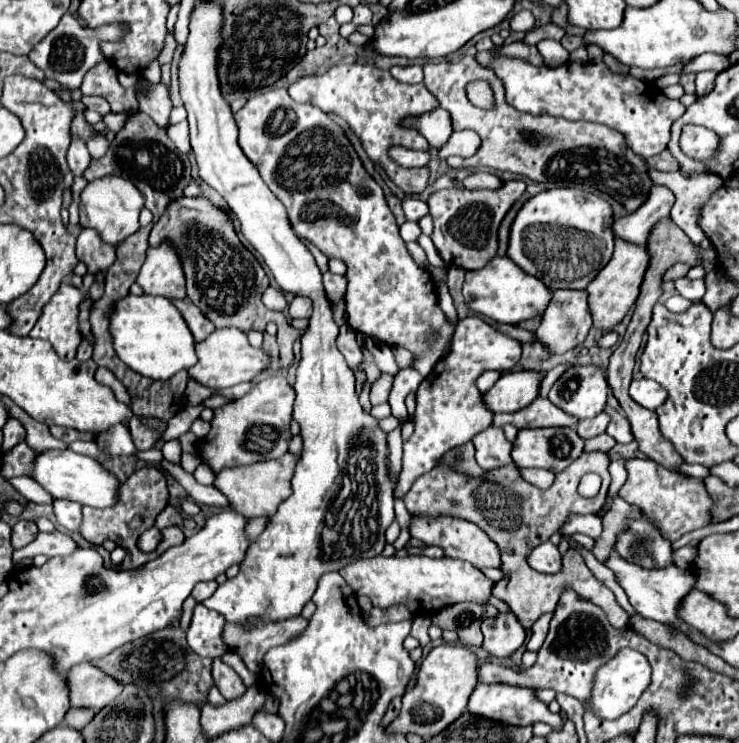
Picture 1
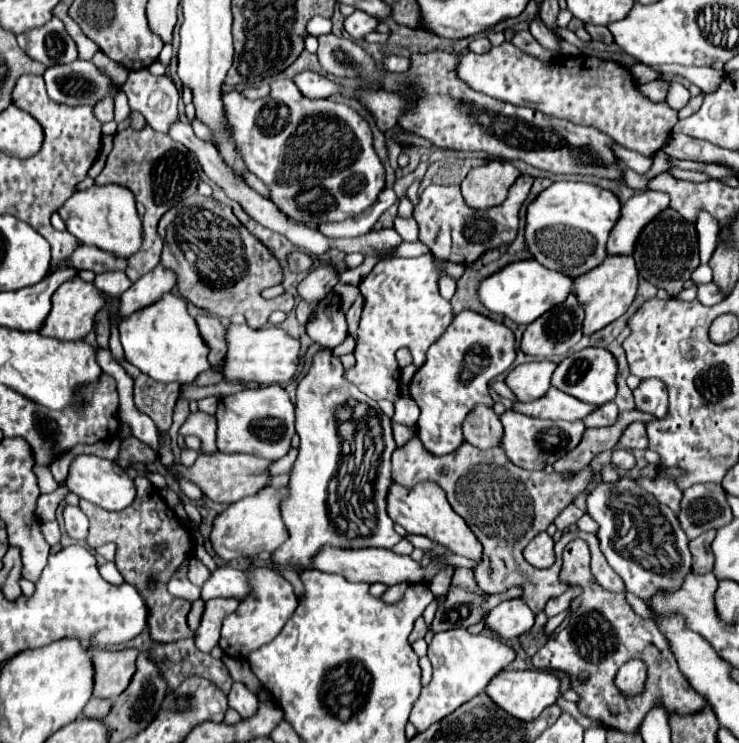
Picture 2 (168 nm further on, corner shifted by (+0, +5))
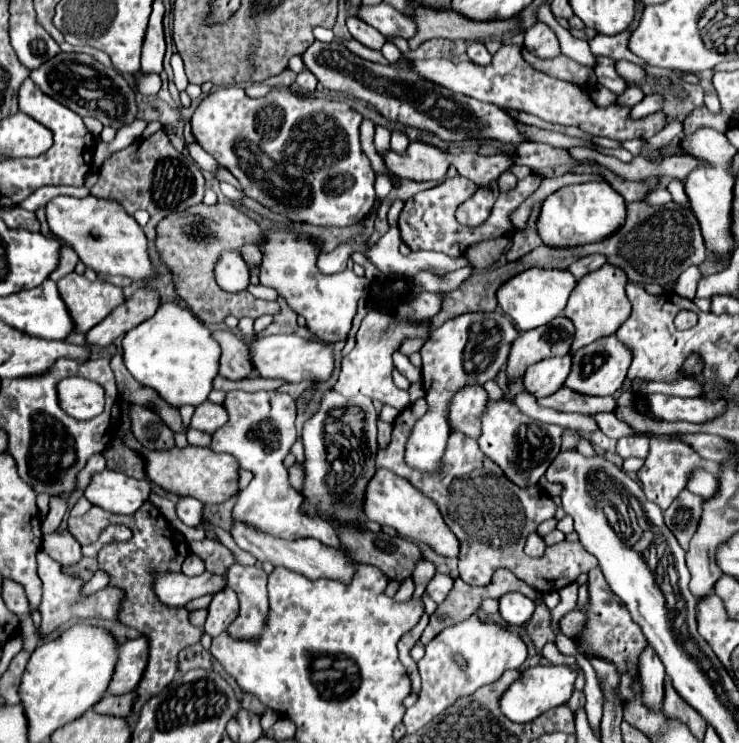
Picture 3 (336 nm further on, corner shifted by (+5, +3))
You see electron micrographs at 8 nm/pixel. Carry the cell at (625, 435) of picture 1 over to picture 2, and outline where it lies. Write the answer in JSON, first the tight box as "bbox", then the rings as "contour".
{"bbox":[620,421,648,451],"contour":[[[640,421],[630,423],[630,425],[622,431],[620,445],[622,445],[624,449],[630,449],[630,451],[636,451],[636,449],[646,449],[646,447],[648,447],[646,425],[644,425],[644,423],[640,423]]]}

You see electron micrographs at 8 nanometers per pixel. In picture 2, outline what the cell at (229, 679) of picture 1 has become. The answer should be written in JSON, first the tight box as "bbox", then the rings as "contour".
{"bbox":[228,681,258,717],"contour":[[[232,681],[232,689],[228,693],[228,703],[232,709],[240,713],[240,717],[250,717],[254,709],[258,709],[258,697],[248,691],[248,687],[240,681]]]}

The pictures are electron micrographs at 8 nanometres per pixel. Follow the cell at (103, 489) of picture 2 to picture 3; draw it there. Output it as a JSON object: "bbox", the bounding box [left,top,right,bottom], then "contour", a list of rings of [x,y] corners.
{"bbox":[85,469,151,515],"contour":[[[105,469],[97,473],[89,487],[85,489],[85,497],[99,505],[109,513],[133,515],[143,503],[149,501],[151,481],[149,479],[133,479],[119,471]]]}

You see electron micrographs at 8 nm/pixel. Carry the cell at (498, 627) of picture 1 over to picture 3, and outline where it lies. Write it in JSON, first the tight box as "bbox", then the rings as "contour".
{"bbox":[499,591,535,625],"contour":[[[513,591],[499,599],[499,613],[509,625],[523,625],[531,619],[535,611],[535,601]]]}

